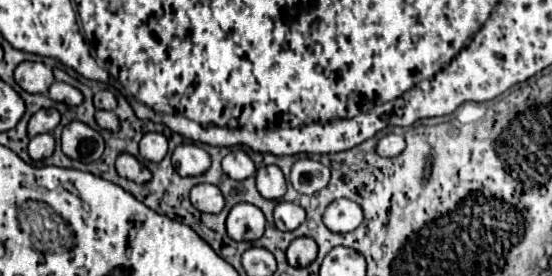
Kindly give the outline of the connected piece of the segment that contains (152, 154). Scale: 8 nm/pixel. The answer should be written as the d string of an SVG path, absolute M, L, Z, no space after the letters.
M149 132L143 136L143 140L139 142L139 154L145 160L163 160L167 154L167 138L163 134L157 132Z

